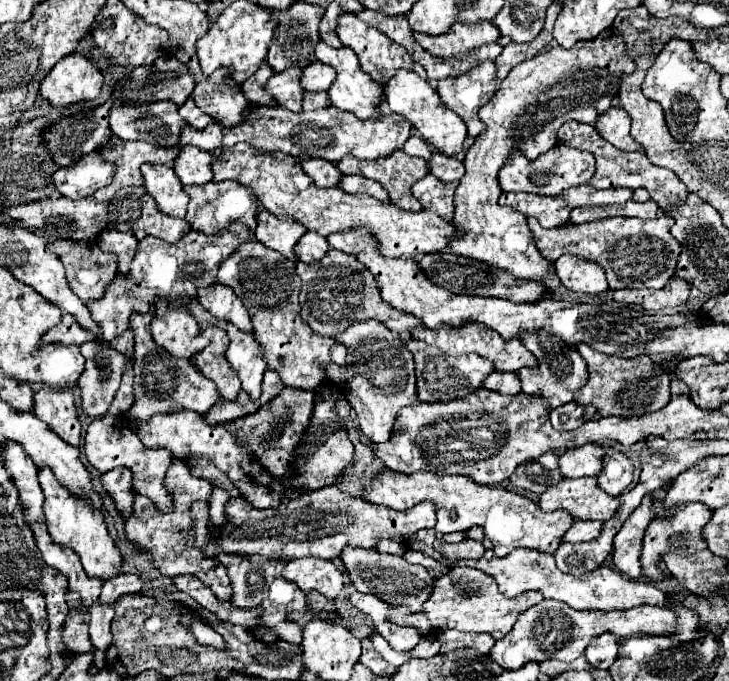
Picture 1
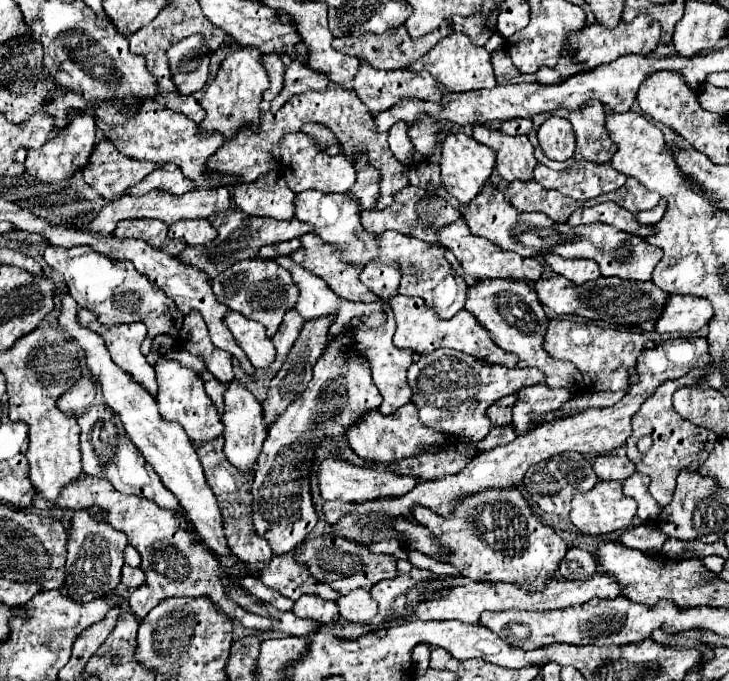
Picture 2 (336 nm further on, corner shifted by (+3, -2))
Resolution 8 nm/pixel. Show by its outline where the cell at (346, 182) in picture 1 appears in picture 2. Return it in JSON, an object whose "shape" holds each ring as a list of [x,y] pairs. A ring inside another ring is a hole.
{"shape":[[[289,133],[281,141],[281,159],[283,159],[283,177],[291,191],[301,193],[307,189],[317,189],[323,193],[347,193],[351,191],[351,185],[355,185],[355,167],[353,161],[349,161],[345,155],[329,157],[325,151],[321,151],[311,137],[305,133]]]}

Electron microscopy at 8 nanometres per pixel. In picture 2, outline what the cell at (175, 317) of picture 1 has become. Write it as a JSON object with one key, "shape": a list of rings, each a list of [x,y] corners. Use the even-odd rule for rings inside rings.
{"shape":[[[159,357],[153,367],[157,373],[157,383],[159,383],[159,393],[155,399],[159,403],[159,413],[163,419],[177,421],[195,445],[211,441],[223,433],[221,417],[219,417],[213,401],[205,393],[201,375],[197,375],[193,369],[183,367],[179,361],[167,359],[167,357]]]}

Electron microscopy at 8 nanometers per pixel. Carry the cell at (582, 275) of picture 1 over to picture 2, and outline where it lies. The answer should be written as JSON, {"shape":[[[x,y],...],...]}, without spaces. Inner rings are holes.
{"shape":[[[557,257],[557,259],[547,259],[547,265],[551,267],[553,273],[563,275],[563,277],[575,281],[577,285],[601,277],[599,265],[595,261],[591,261],[591,259],[571,259],[569,261],[569,259]]]}

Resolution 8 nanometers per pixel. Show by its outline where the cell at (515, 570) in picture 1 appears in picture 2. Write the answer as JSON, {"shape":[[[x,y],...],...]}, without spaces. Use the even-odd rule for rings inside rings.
{"shape":[[[489,489],[475,497],[467,497],[465,503],[457,507],[453,519],[443,519],[421,505],[411,511],[411,517],[431,529],[439,545],[451,549],[447,563],[457,567],[461,575],[479,581],[503,581],[527,591],[543,591],[545,583],[555,577],[557,565],[569,549],[551,527],[545,527],[531,513],[517,489]]]}

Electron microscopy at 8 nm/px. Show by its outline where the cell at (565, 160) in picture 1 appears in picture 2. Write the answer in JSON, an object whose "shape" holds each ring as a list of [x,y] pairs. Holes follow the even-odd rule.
{"shape":[[[475,125],[473,139],[495,151],[497,171],[505,181],[529,181],[533,177],[537,159],[533,155],[531,141],[525,135],[511,137],[485,125]]]}

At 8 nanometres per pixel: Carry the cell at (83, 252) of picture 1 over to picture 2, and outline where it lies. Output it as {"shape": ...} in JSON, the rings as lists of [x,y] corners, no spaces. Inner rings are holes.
{"shape":[[[49,245],[45,249],[45,261],[57,273],[63,275],[67,289],[71,297],[77,301],[77,305],[93,311],[101,323],[113,325],[113,323],[141,321],[147,325],[151,337],[159,333],[169,333],[173,337],[179,337],[183,325],[183,313],[179,313],[179,309],[175,309],[175,303],[167,299],[163,291],[155,289],[147,281],[147,277],[137,273],[131,261],[111,261],[111,257],[95,253],[89,245],[79,245],[71,249]]]}

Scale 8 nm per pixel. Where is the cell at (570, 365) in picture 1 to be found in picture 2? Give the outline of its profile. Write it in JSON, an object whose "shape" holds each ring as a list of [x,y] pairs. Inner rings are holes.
{"shape":[[[481,279],[479,285],[469,287],[465,309],[471,311],[477,321],[491,333],[493,341],[519,357],[519,367],[537,367],[545,373],[545,385],[547,387],[563,387],[571,389],[571,393],[579,395],[583,393],[583,377],[575,365],[567,361],[557,361],[549,357],[549,353],[543,349],[543,337],[547,333],[549,319],[531,287],[523,281],[513,279]]]}

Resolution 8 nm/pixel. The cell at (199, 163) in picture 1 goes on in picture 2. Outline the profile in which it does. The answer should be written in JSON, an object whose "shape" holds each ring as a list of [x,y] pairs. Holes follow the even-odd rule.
{"shape":[[[167,163],[167,165],[161,165],[161,169],[155,169],[153,173],[149,173],[139,185],[129,189],[129,195],[145,195],[151,189],[165,189],[173,195],[183,195],[195,189],[195,183],[183,177],[181,169],[175,163]]]}

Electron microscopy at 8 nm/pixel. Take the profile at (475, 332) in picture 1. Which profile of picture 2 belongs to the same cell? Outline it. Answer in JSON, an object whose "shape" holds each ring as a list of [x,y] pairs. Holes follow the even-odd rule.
{"shape":[[[395,295],[395,297],[391,297],[389,305],[391,305],[391,309],[395,313],[395,321],[397,321],[393,343],[401,349],[411,349],[419,355],[425,355],[425,353],[431,353],[433,349],[449,347],[449,349],[469,353],[485,363],[517,367],[517,357],[513,353],[499,349],[499,345],[495,345],[495,341],[491,341],[491,333],[487,333],[487,329],[483,329],[483,325],[479,325],[479,321],[475,321],[475,317],[465,309],[459,311],[453,319],[439,319],[429,307],[425,307],[423,299],[419,299],[419,297]]]}

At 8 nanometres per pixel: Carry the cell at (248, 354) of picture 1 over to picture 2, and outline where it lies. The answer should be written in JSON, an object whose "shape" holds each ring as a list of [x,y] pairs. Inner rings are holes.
{"shape":[[[231,381],[225,391],[225,413],[221,415],[221,421],[225,425],[225,445],[223,453],[225,457],[237,467],[237,469],[251,469],[251,465],[257,461],[261,453],[261,445],[267,437],[267,427],[263,423],[261,415],[261,401],[239,381]]]}

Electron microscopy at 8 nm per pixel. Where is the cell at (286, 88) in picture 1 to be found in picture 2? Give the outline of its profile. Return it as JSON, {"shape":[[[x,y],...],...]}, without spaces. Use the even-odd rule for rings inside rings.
{"shape":[[[269,53],[269,55],[263,55],[263,65],[267,69],[267,75],[269,75],[269,89],[265,91],[265,99],[267,103],[271,103],[279,91],[283,89],[283,73],[285,73],[285,65],[281,61],[281,57],[277,53]]]}

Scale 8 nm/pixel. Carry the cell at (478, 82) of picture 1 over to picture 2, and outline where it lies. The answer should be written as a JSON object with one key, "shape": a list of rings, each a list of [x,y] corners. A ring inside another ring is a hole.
{"shape":[[[453,33],[453,35],[443,37],[427,55],[423,55],[419,61],[415,61],[409,69],[411,71],[427,69],[435,77],[435,81],[439,81],[451,93],[461,93],[461,91],[471,91],[471,89],[485,89],[487,85],[495,85],[491,55],[483,47],[473,45],[469,41],[469,37],[463,35],[463,33]]]}

